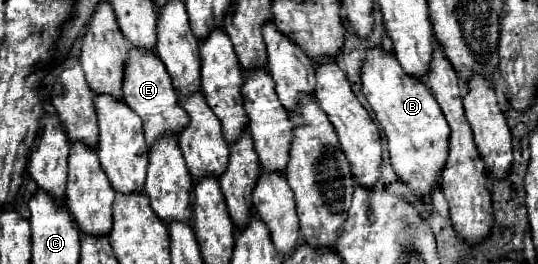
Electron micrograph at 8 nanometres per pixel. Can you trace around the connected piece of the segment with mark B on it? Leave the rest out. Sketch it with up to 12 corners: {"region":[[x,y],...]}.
{"region":[[368,51],[362,91],[416,197],[440,187],[450,135],[434,95]]}

